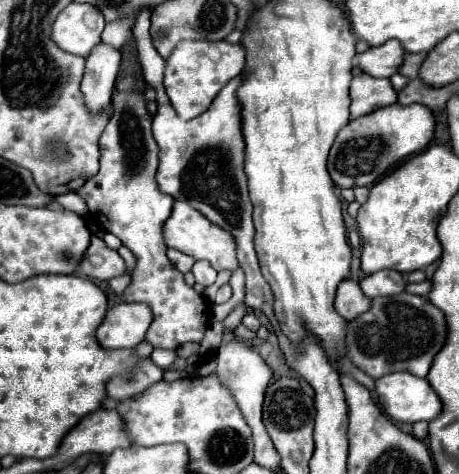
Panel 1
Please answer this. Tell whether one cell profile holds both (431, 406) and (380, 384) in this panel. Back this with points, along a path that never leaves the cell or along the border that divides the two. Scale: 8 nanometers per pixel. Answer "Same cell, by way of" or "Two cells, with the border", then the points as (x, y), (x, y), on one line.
Same cell, by way of (425, 410), (416, 402), (407, 402)

